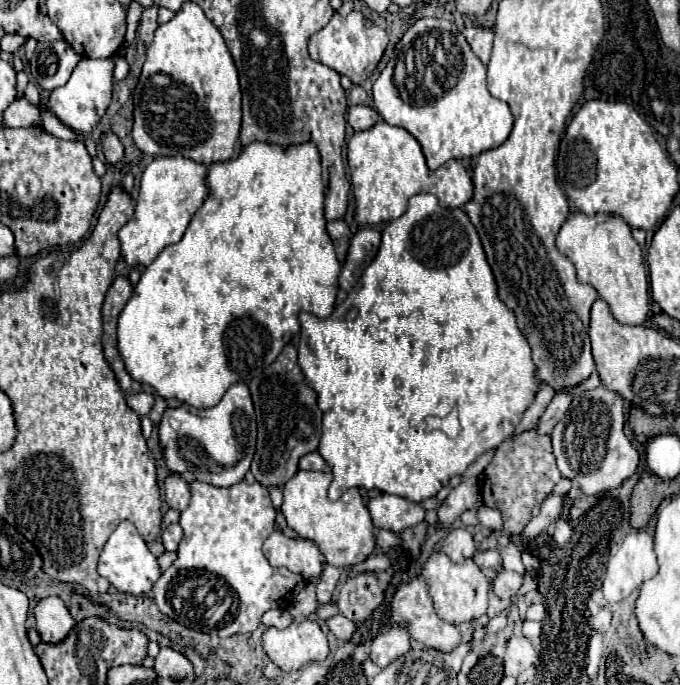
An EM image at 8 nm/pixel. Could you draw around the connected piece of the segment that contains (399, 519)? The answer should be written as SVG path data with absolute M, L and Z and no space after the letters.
M382 493L374 499L370 499L368 511L370 511L376 527L390 529L396 533L400 533L424 519L424 509L418 503L408 501L404 497L388 495L388 493Z

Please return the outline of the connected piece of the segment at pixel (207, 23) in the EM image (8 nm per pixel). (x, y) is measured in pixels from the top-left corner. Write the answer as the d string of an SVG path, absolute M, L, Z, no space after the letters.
M188 1L168 21L158 25L154 41L146 51L146 61L134 89L134 127L132 139L146 155L182 155L202 165L228 161L236 155L242 121L242 93L232 55L212 21L200 5Z

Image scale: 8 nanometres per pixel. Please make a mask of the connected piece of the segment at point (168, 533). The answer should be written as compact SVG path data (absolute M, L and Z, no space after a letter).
M178 523L176 525L168 525L162 531L162 543L164 543L166 551L176 551L180 539L182 539L182 527Z

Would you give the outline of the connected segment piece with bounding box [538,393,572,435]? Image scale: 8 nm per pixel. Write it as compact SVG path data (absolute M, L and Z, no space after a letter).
M558 393L552 399L552 403L546 407L546 411L542 413L540 423L538 423L538 433L542 433L542 435L550 433L552 427L564 417L566 409L570 407L570 403L572 403L572 395L570 393Z

